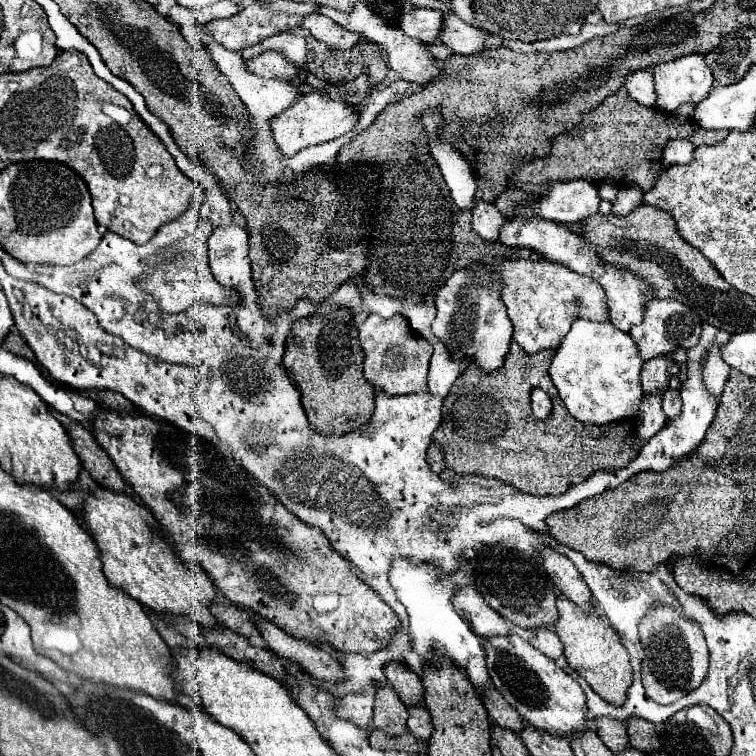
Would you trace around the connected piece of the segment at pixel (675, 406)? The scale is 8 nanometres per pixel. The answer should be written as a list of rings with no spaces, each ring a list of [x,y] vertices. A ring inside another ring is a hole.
[[[668,389],[664,391],[662,395],[662,407],[664,407],[664,413],[668,419],[672,419],[674,415],[680,413],[680,407],[682,407],[682,401],[680,401],[680,391],[678,389]]]

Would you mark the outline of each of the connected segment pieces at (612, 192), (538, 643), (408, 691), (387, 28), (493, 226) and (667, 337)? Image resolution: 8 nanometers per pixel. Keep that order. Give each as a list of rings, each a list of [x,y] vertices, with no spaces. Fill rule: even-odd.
[[[606,179],[604,183],[598,185],[598,195],[600,195],[600,199],[606,199],[606,201],[614,203],[616,201],[616,195],[618,195],[616,183],[612,179]]]
[[[538,629],[534,635],[536,637],[530,637],[530,643],[544,655],[548,655],[550,659],[558,659],[562,655],[562,643],[552,629]]]
[[[392,661],[384,667],[384,675],[394,691],[400,695],[404,705],[418,705],[422,703],[422,683],[416,673],[410,671],[406,663]]]
[[[354,3],[352,11],[344,13],[344,11],[336,11],[332,7],[324,7],[324,5],[316,5],[316,13],[322,13],[322,15],[328,15],[334,23],[350,29],[350,31],[358,31],[364,39],[380,45],[380,49],[386,49],[388,53],[388,59],[390,59],[390,67],[394,71],[400,73],[400,77],[404,81],[410,81],[410,83],[416,83],[418,87],[424,87],[426,83],[432,83],[440,73],[442,69],[436,67],[436,57],[428,51],[428,45],[420,39],[412,39],[408,37],[398,25],[392,25],[388,23],[386,19],[382,19],[376,11],[372,11],[368,7],[368,3]]]
[[[478,201],[472,209],[472,227],[486,241],[498,239],[498,229],[504,225],[504,221],[506,217],[496,209],[494,203]]]
[[[652,299],[646,307],[644,323],[632,327],[630,337],[640,351],[640,359],[648,361],[648,359],[654,359],[658,355],[668,355],[672,351],[690,349],[690,347],[698,345],[700,331],[702,331],[700,317],[688,305],[678,303],[676,299]]]

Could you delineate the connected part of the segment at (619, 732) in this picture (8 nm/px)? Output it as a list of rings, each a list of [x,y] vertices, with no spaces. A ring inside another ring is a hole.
[[[598,717],[596,719],[596,735],[604,741],[604,745],[612,751],[620,751],[628,747],[626,725],[612,717]]]

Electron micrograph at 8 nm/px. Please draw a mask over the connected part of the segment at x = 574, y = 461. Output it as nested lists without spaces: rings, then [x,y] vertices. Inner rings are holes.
[[[516,341],[510,343],[510,351],[506,353],[504,365],[496,371],[482,371],[476,363],[470,363],[462,377],[454,383],[448,399],[442,407],[442,423],[434,431],[436,443],[444,449],[446,467],[454,469],[458,475],[484,475],[494,477],[504,483],[514,485],[516,489],[532,495],[558,495],[564,493],[570,485],[582,483],[592,475],[594,471],[612,471],[626,467],[640,451],[638,435],[636,435],[636,421],[634,419],[622,419],[608,425],[592,425],[592,423],[580,423],[568,415],[564,409],[562,399],[558,397],[558,391],[548,375],[550,359],[554,357],[554,351],[542,351],[528,355]],[[534,387],[542,387],[552,401],[552,413],[546,419],[534,419],[532,407],[530,407],[530,391]]]

